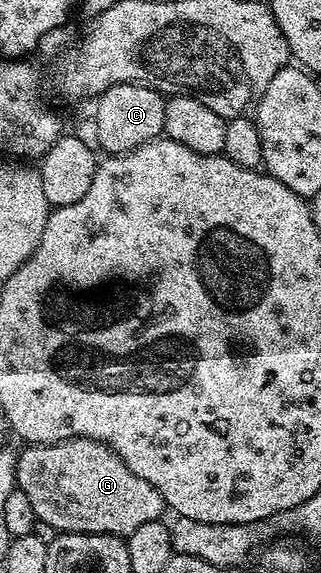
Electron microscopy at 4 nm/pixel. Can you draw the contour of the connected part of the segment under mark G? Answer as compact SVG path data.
M71 438L49 446L28 444L16 460L16 485L26 492L37 519L65 534L113 534L119 538L134 533L142 524L163 519L166 507L162 496L138 476L134 476L121 458L103 442L89 438Z

